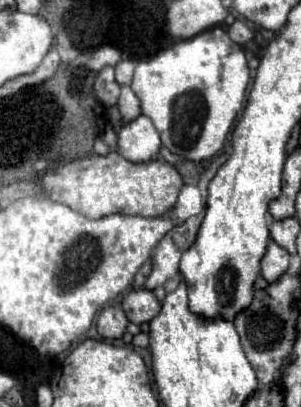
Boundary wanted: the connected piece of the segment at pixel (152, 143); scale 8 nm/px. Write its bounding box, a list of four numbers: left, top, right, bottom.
[118,116,160,164]

